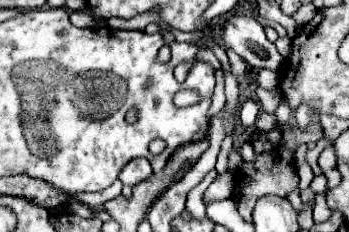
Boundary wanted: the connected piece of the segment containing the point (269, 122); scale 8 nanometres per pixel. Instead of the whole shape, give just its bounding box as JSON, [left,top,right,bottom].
[255,110,277,132]

